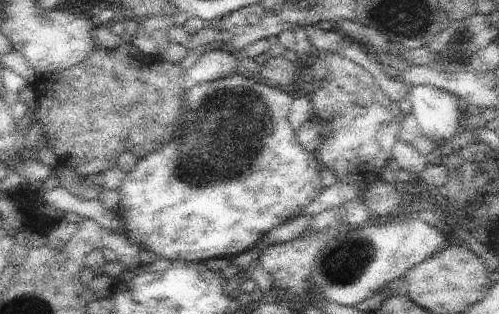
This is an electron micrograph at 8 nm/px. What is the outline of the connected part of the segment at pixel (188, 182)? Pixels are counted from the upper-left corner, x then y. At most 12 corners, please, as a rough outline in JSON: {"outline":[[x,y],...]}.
{"outline":[[242,71],[186,92],[118,189],[124,234],[230,259],[301,216],[321,162]]}

